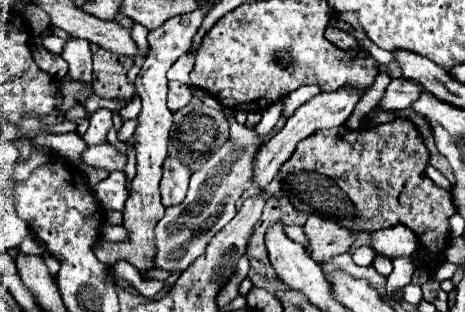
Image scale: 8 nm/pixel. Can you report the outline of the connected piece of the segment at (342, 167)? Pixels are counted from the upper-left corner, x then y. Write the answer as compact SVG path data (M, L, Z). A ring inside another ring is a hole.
M393 119L389 123L381 123L375 127L359 127L359 129L349 129L347 125L321 129L305 137L297 145L291 159L287 159L281 165L281 173L287 171L287 177L281 179L283 195L287 195L293 207L299 211L331 219L333 223L339 223L341 227L347 227L351 231L373 233L397 225L401 215L399 195L421 181L428 160L429 149L419 129L409 119Z

